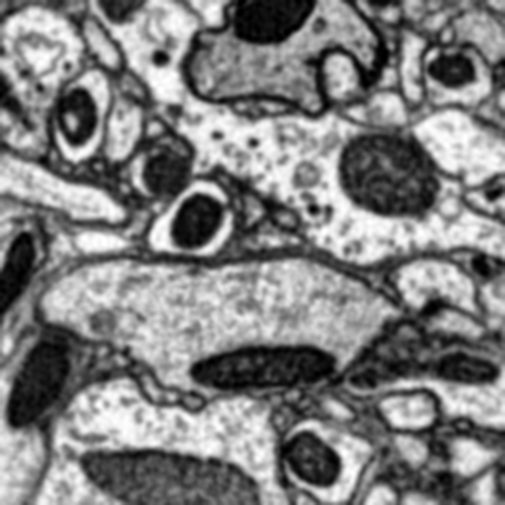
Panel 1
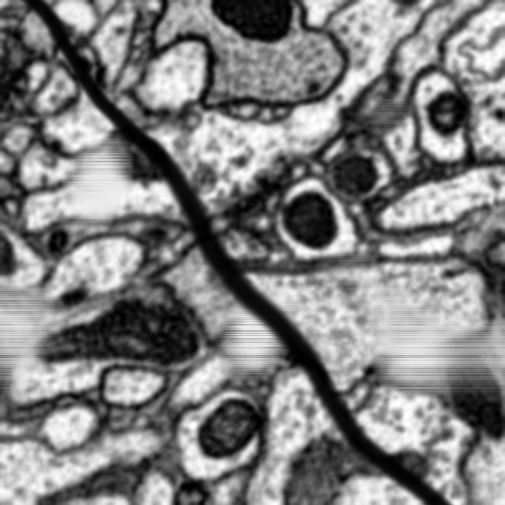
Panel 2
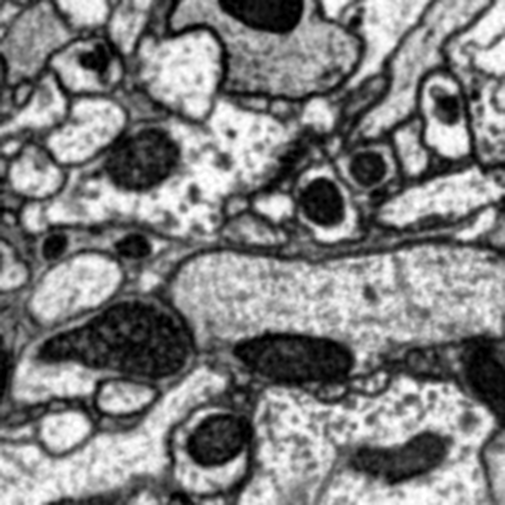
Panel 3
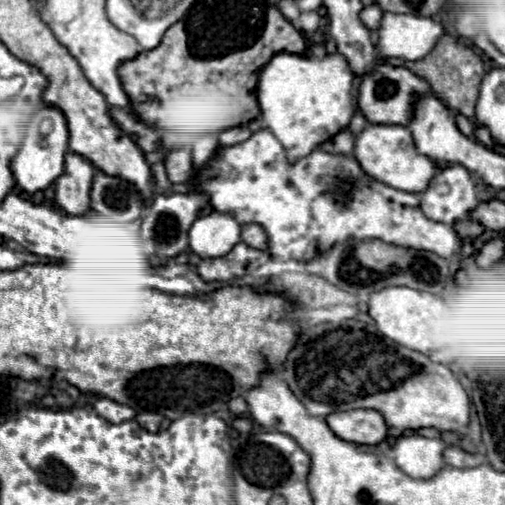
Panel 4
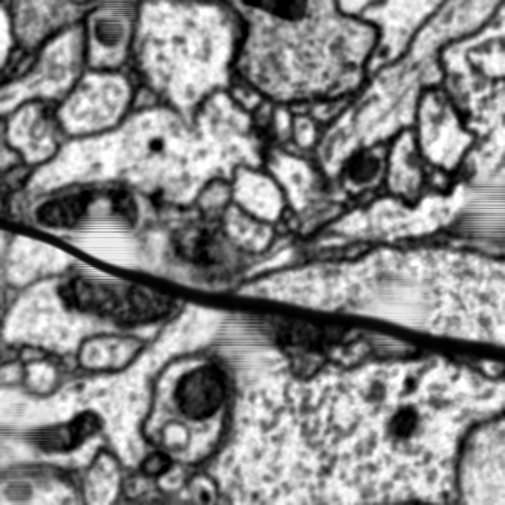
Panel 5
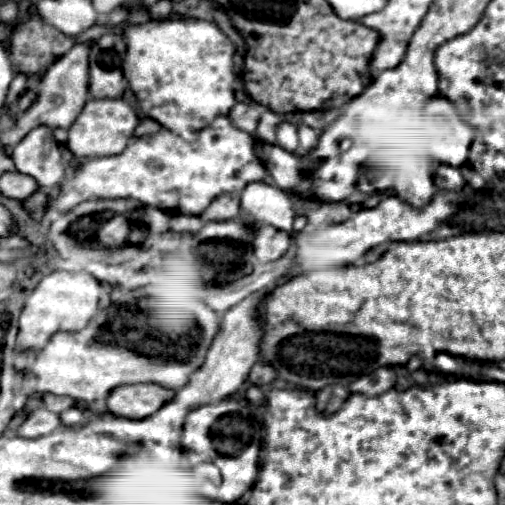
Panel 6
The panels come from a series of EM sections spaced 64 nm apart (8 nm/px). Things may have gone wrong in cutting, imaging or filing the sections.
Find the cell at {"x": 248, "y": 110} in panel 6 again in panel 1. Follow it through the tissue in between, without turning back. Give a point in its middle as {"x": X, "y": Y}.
{"x": 277, "y": 106}

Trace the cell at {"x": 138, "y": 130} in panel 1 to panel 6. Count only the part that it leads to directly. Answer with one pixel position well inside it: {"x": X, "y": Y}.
{"x": 414, "y": 185}

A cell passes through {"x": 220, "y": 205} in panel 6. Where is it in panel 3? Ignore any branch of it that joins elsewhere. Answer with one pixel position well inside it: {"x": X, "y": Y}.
{"x": 234, "y": 206}

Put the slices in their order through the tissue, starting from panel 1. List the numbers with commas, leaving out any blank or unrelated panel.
1, 2, 3, 4, 5, 6

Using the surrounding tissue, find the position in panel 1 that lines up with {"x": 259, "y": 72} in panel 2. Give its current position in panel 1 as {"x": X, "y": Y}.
{"x": 261, "y": 74}

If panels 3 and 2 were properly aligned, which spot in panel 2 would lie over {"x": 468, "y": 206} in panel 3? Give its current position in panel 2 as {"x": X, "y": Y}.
{"x": 461, "y": 212}

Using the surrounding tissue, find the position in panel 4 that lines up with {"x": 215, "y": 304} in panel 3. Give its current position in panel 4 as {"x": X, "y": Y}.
{"x": 271, "y": 333}

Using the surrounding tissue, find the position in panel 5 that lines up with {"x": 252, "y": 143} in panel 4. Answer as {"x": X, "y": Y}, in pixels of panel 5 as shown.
{"x": 231, "y": 98}

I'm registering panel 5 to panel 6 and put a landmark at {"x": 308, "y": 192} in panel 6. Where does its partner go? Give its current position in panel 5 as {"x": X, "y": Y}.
{"x": 298, "y": 185}

